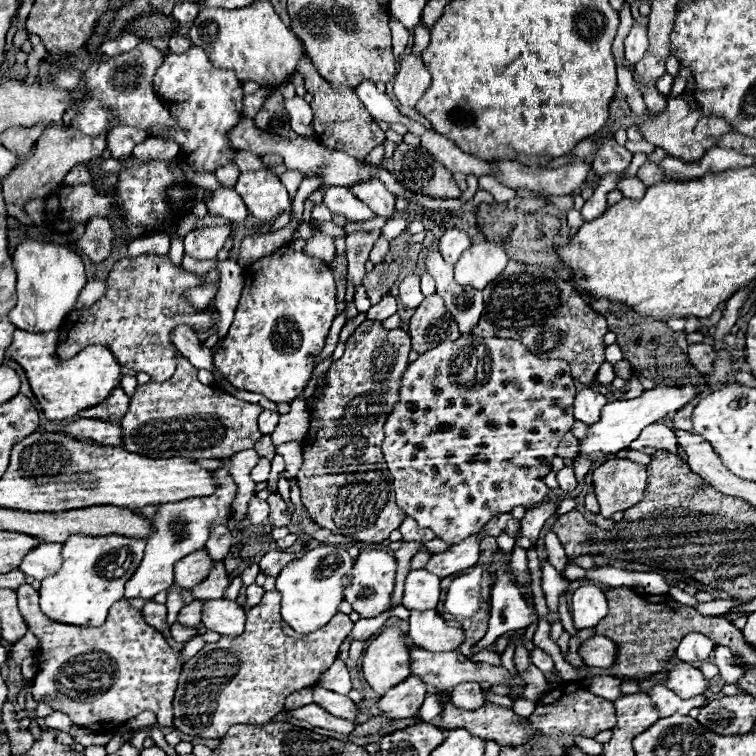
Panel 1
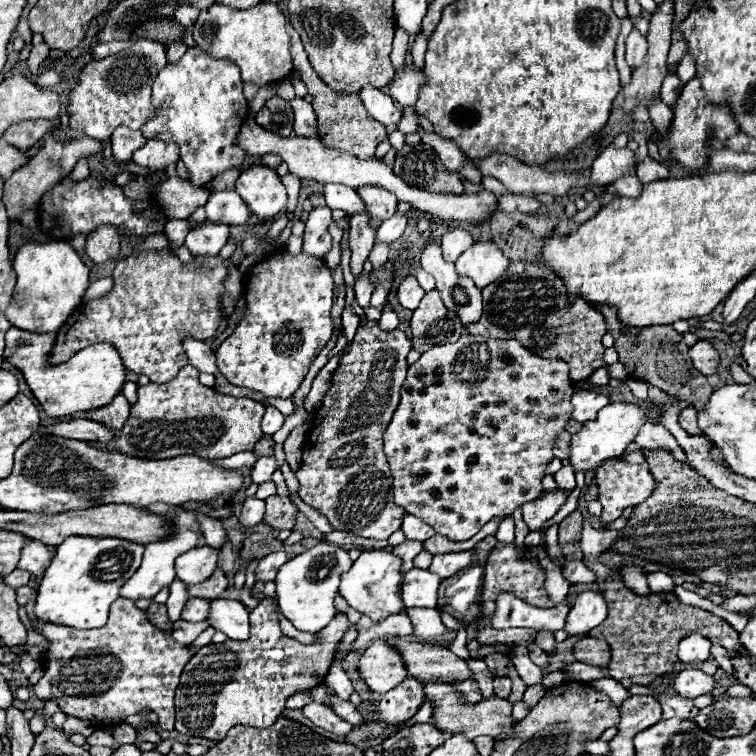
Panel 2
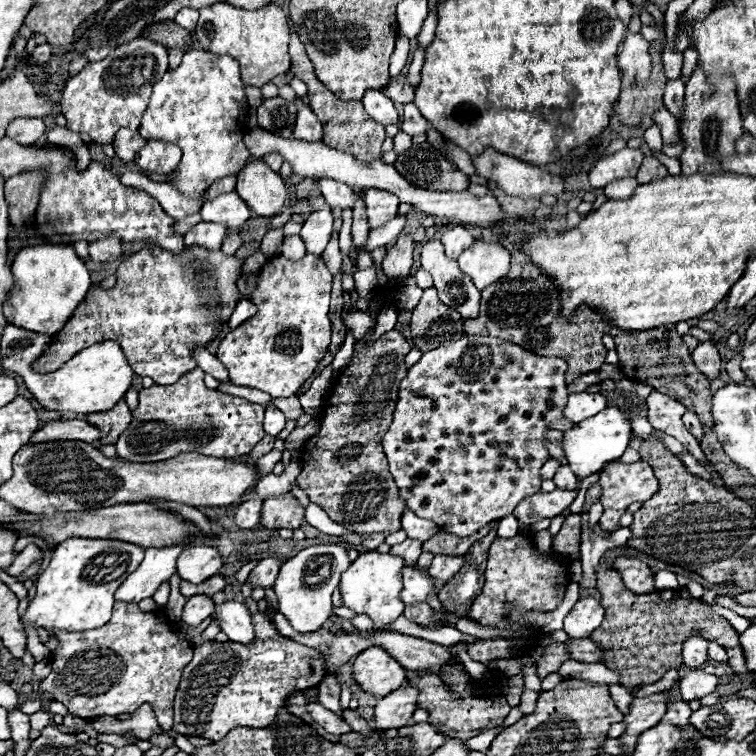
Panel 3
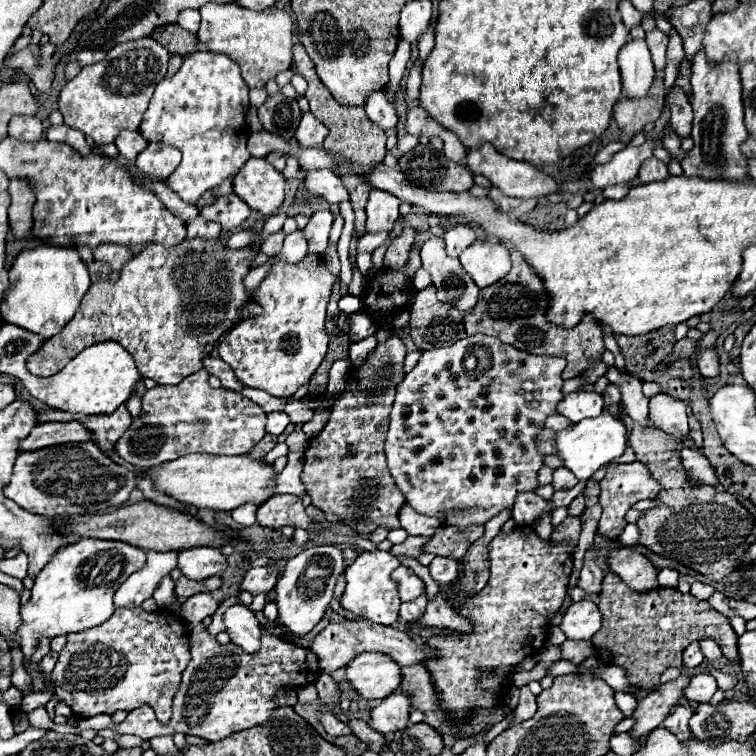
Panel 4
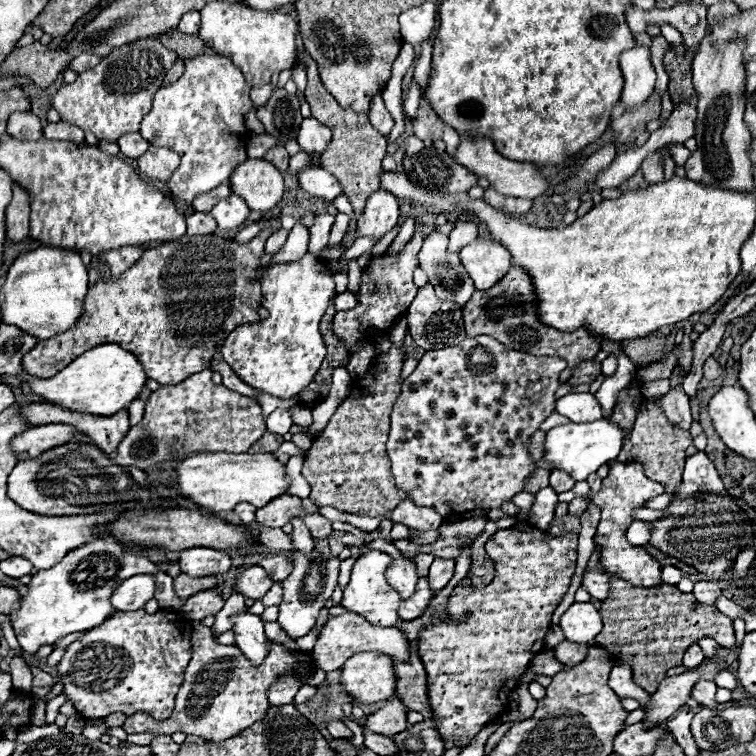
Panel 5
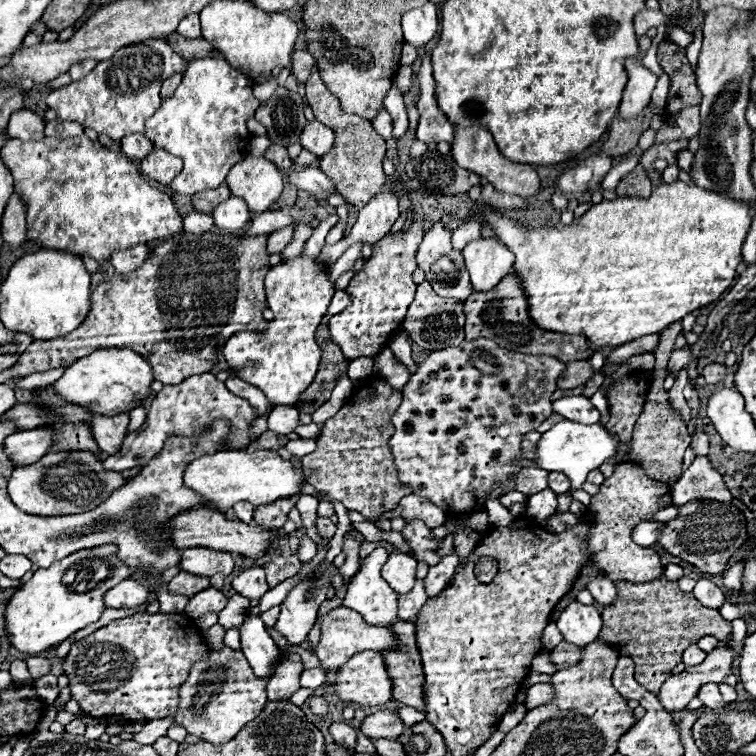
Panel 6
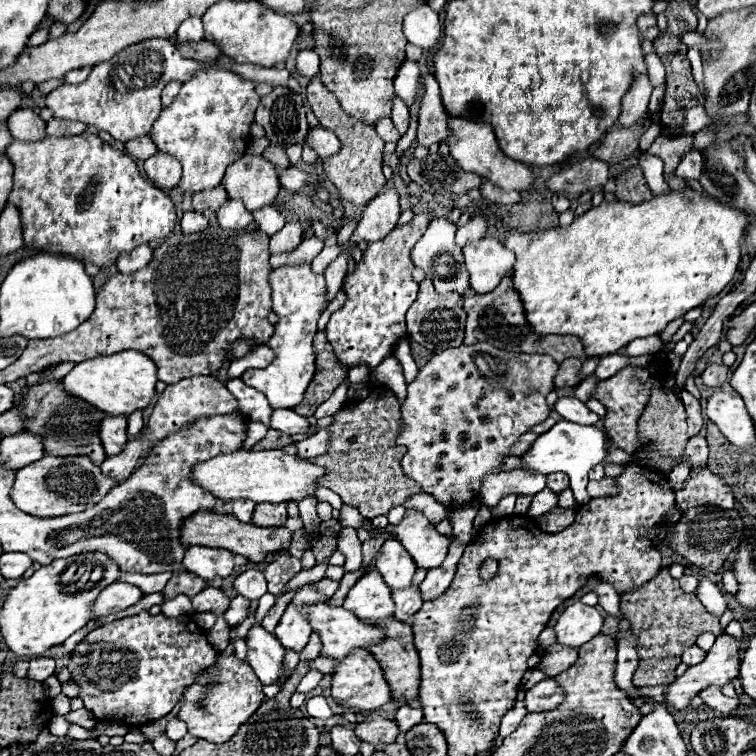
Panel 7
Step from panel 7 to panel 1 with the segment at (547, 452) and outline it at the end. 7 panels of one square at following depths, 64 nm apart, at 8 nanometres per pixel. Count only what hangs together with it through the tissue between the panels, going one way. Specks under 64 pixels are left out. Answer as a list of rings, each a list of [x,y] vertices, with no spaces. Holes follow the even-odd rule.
[[[656,386],[654,390],[646,390],[644,396],[640,398],[632,398],[632,400],[616,400],[610,402],[602,408],[602,416],[598,422],[594,422],[594,426],[588,426],[588,434],[586,438],[580,440],[578,446],[578,456],[586,456],[592,462],[596,462],[598,458],[610,456],[610,454],[618,454],[620,450],[626,450],[630,446],[632,440],[638,438],[640,430],[648,424],[660,422],[662,418],[666,418],[670,412],[674,414],[676,410],[680,410],[682,406],[686,406],[688,402],[692,402],[696,396],[696,386],[682,386],[682,388],[672,388],[672,386]]]

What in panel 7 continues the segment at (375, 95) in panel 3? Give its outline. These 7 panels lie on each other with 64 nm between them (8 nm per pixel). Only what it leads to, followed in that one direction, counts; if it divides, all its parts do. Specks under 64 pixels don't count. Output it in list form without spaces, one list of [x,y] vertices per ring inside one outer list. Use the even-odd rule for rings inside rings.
[[[382,118],[378,124],[376,124],[376,132],[380,134],[380,138],[384,140],[384,142],[398,142],[400,140],[400,134],[398,134],[398,130],[394,128],[394,124],[392,124],[392,120],[390,118]]]

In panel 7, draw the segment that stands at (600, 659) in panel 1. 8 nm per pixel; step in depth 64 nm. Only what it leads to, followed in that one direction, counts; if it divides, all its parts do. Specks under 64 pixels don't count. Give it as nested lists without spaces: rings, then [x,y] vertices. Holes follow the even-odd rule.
[[[554,644],[554,646],[544,650],[544,656],[536,668],[542,670],[546,676],[554,678],[554,676],[562,674],[564,670],[568,670],[576,662],[576,658],[578,658],[578,650]]]

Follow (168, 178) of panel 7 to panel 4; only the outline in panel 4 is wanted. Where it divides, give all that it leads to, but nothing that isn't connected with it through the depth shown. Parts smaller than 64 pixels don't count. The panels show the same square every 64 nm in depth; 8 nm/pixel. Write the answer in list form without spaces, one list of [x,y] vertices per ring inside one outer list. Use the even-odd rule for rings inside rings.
[[[150,142],[136,158],[136,166],[140,172],[148,174],[148,176],[156,176],[160,180],[166,180],[178,166],[180,162],[180,150],[166,146],[166,144],[158,144],[158,142]]]

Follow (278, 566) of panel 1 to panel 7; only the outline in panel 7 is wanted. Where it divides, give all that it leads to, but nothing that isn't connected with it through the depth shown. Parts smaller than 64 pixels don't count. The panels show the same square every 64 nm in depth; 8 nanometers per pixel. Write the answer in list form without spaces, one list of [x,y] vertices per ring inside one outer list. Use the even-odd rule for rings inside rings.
[[[246,570],[234,580],[234,588],[248,600],[258,600],[266,592],[266,580],[260,570]]]

